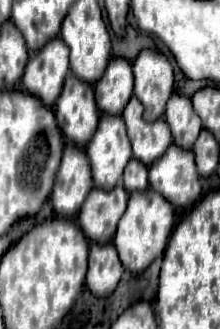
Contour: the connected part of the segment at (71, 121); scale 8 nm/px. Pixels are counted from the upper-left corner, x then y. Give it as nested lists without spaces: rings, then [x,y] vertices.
[[[69,74],[55,104],[55,116],[63,136],[83,148],[97,128],[99,114],[91,84]]]

